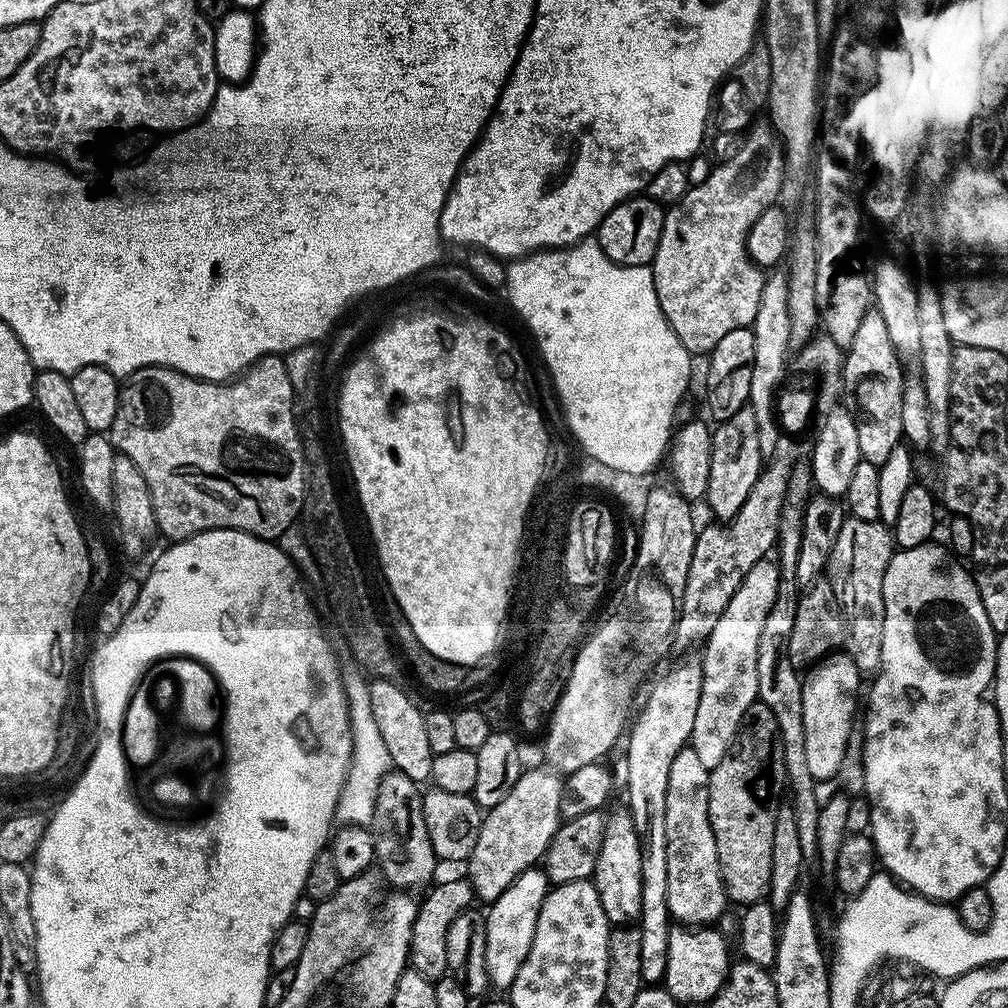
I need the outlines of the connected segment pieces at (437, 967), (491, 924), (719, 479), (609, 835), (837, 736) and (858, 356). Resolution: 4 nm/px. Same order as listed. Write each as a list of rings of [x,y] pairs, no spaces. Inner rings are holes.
[[[460,878],[460,880],[444,880],[441,884],[433,883],[424,894],[424,900],[422,896],[416,909],[414,926],[410,934],[408,962],[411,971],[422,974],[422,978],[436,984],[443,976],[449,975],[446,934],[450,934],[450,925],[454,923],[454,918],[458,918],[458,914],[467,912],[473,907],[474,893],[471,882],[466,878]]]
[[[543,867],[528,868],[508,887],[503,894],[487,905],[484,925],[486,926],[486,974],[493,989],[511,989],[526,954],[530,954],[530,942],[534,942],[534,926],[538,922],[538,910],[549,890],[548,875]]]
[[[745,406],[734,414],[734,418],[719,421],[712,433],[712,453],[710,454],[710,482],[706,505],[720,522],[732,520],[740,510],[746,498],[750,498],[750,490],[754,482],[758,482],[760,470],[766,463],[766,457],[758,446],[758,422],[754,418],[754,410]]]
[[[620,810],[607,817],[607,828],[602,838],[602,850],[594,873],[598,898],[602,898],[602,910],[612,926],[632,926],[640,919],[642,910],[642,854],[638,834],[632,825],[632,817]]]
[[[829,654],[807,669],[802,680],[802,722],[806,726],[806,766],[818,782],[841,775],[848,760],[848,739],[856,716],[862,677],[858,666],[846,654]]]
[[[875,306],[869,308],[843,357],[843,383],[848,386],[856,384],[857,409],[854,415],[858,426],[860,458],[877,466],[884,464],[904,440],[902,394],[906,375],[903,367],[905,365],[894,350],[894,342],[890,342],[890,333],[886,330],[882,314]]]

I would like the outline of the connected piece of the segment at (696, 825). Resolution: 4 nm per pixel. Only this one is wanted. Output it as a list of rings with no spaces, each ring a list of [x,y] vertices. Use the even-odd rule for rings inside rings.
[[[691,746],[683,748],[674,758],[673,765],[670,766],[670,782],[666,784],[666,902],[668,903],[668,914],[673,921],[684,926],[712,926],[717,923],[716,919],[724,912],[724,907],[729,907],[730,901],[724,889],[724,879],[722,870],[718,862],[718,846],[714,842],[714,830],[710,826],[710,810],[708,809],[708,774],[710,769],[702,766],[702,761],[698,759],[698,754],[694,754]]]

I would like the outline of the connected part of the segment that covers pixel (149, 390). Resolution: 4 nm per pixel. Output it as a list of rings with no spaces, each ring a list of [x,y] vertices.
[[[263,356],[250,367],[244,369],[239,376],[227,381],[199,380],[197,376],[187,376],[173,368],[139,368],[123,381],[118,402],[118,414],[114,414],[114,422],[110,429],[110,444],[119,455],[130,458],[138,470],[142,470],[142,478],[146,478],[146,486],[150,486],[150,502],[154,506],[156,530],[168,542],[186,542],[191,536],[198,536],[215,528],[233,528],[250,536],[259,536],[261,541],[272,542],[287,527],[297,523],[300,508],[304,504],[304,462],[303,450],[300,448],[299,432],[296,429],[298,412],[292,409],[294,391],[290,377],[284,365],[284,356]]]

